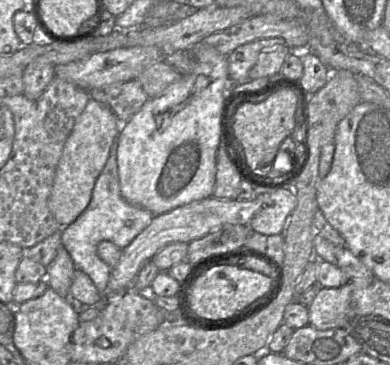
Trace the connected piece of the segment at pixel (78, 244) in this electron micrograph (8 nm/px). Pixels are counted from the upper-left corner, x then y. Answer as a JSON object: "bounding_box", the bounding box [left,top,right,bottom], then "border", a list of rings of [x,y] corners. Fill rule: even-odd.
{"bounding_box":[61,139,154,298],"border":[[[116,139],[111,146],[109,158],[95,182],[86,209],[72,224],[61,228],[62,246],[70,254],[75,269],[83,271],[91,278],[98,291],[103,293],[103,298],[106,295],[106,286],[112,268],[98,256],[98,244],[103,240],[111,241],[123,250],[151,223],[154,217],[150,211],[130,204],[122,197],[118,176],[117,145]]]}

